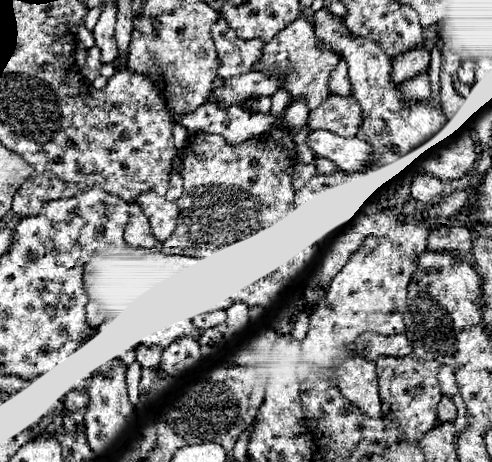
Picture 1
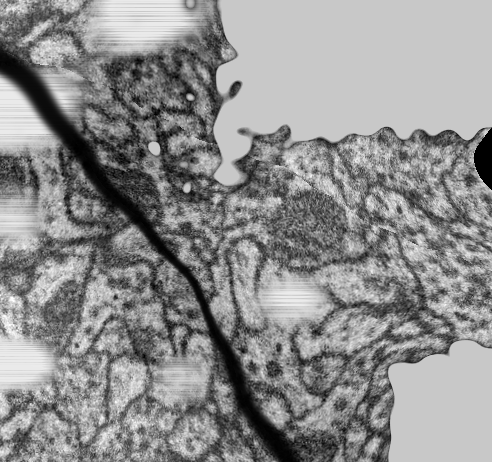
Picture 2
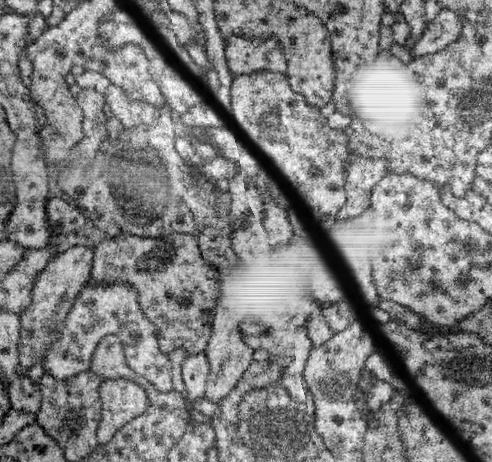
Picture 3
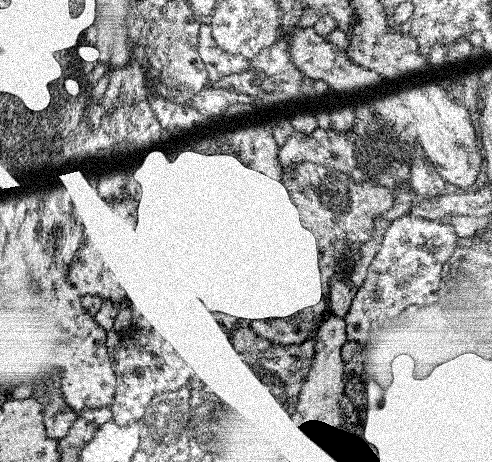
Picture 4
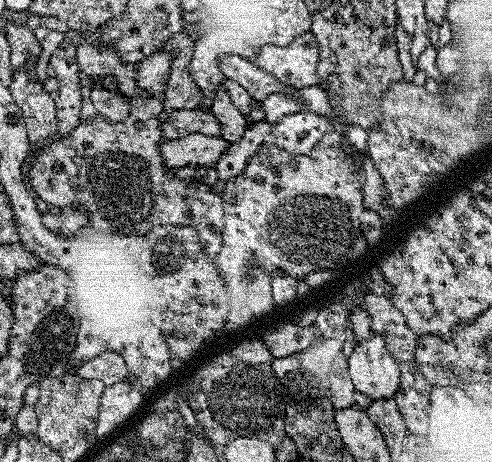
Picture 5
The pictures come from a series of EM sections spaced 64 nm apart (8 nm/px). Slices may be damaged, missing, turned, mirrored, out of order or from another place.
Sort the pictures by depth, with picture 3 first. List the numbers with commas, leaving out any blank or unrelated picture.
3, 2, 5, 1, 4

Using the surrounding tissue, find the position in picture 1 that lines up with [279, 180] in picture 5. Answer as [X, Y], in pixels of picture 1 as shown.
[248, 173]

